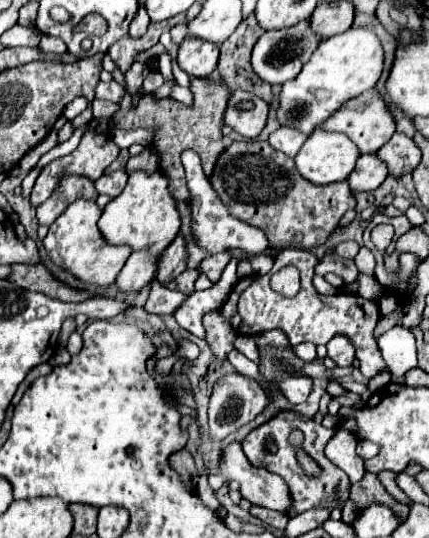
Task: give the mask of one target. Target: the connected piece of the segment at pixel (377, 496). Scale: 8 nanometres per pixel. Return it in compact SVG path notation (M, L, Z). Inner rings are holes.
M365 473L365 477L361 479L361 483L351 485L349 499L355 501L355 503L359 505L359 509L365 509L365 507L371 505L371 503L389 505L389 507L399 515L401 521L405 521L407 515L409 515L409 505L401 505L401 503L397 503L397 501L385 491L385 487L381 485L381 481L379 481L377 475L369 475L369 473Z

